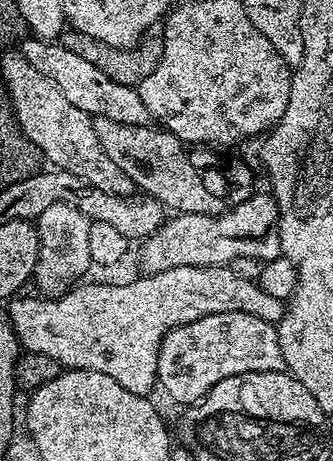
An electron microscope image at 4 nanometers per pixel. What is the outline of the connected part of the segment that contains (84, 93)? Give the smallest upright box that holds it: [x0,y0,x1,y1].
[18,35,149,125]

